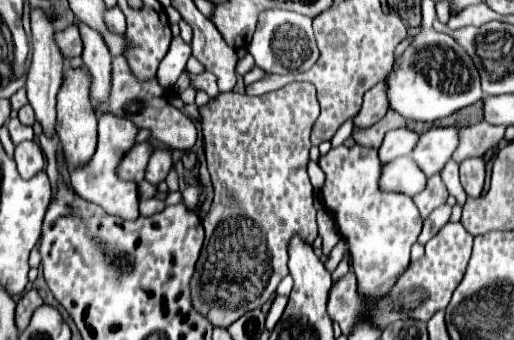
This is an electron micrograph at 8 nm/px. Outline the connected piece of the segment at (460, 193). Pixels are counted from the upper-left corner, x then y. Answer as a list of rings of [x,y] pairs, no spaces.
[[[449,161],[449,163],[445,165],[445,169],[441,171],[441,177],[443,177],[443,183],[447,185],[449,195],[453,195],[453,197],[457,199],[457,203],[463,205],[465,199],[467,199],[467,195],[465,195],[461,183],[459,183],[459,165],[457,165],[455,161]]]

